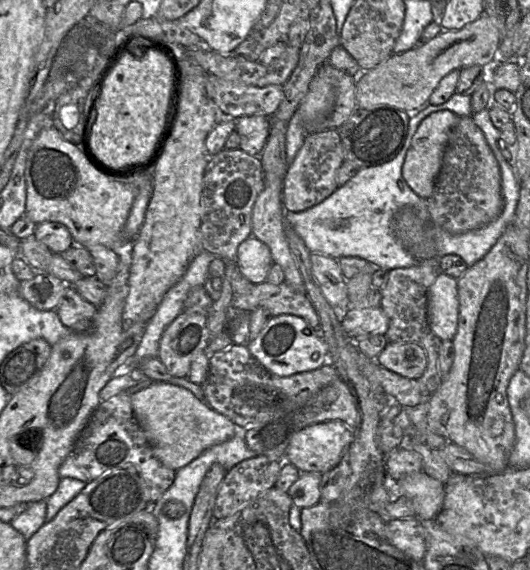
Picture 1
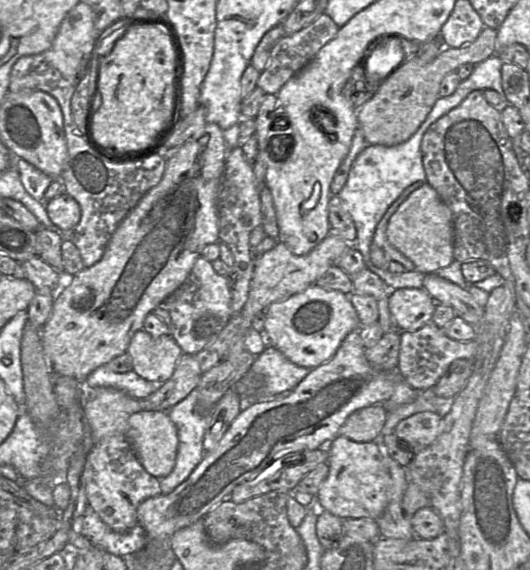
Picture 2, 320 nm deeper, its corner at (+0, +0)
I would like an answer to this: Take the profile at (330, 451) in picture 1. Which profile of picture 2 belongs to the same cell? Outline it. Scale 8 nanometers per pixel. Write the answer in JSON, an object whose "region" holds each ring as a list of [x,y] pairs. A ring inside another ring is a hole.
{"region":[[[338,434],[330,442],[326,463],[329,471],[316,495],[321,511],[326,510],[342,520],[364,517],[377,520],[390,495],[390,477],[379,442],[356,442]]]}

